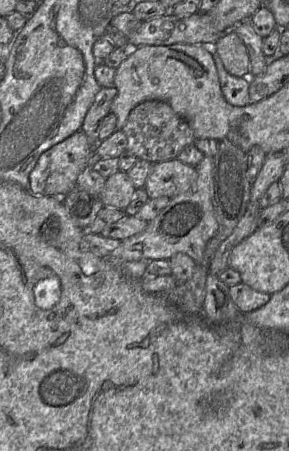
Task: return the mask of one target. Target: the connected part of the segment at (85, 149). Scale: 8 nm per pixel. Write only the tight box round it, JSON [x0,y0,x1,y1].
[28,131,95,198]

